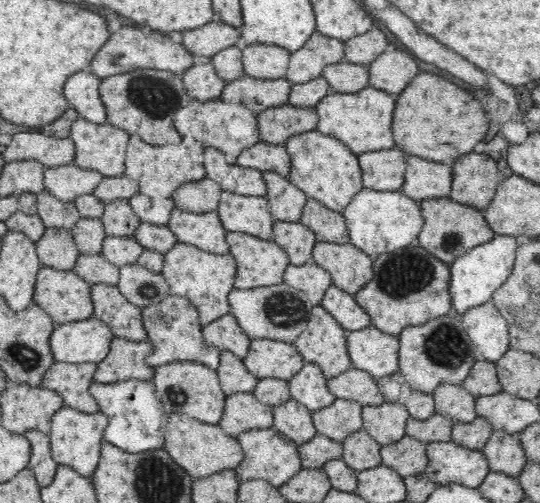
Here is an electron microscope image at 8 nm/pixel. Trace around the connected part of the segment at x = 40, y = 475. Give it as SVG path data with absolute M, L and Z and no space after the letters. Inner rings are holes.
M28 430L24 436L31 446L28 469L33 471L38 484L46 487L53 481L59 466L50 454L49 436L38 430Z

